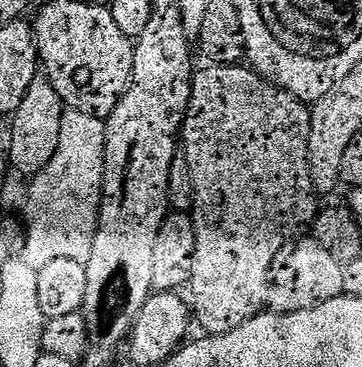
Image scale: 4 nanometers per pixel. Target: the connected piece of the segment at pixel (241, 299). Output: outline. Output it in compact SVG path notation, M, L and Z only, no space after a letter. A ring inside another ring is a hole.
M208 65L205 71L197 70L192 77L192 96L188 102L188 111L184 115L182 128L182 152L189 163L190 173L193 175L193 207L190 212L192 224L196 230L196 254L200 256L196 261L196 274L190 307L194 312L197 324L205 327L208 335L225 335L238 329L246 321L261 314L265 310L266 289L268 288L268 274L270 265L274 265L274 257L279 251L285 250L301 234L300 231L309 226L316 217L318 210L318 196L312 187L310 165L308 164L308 138L310 137L310 121L312 112L309 104L303 103L298 97L286 93L282 88L263 79L248 65Z

